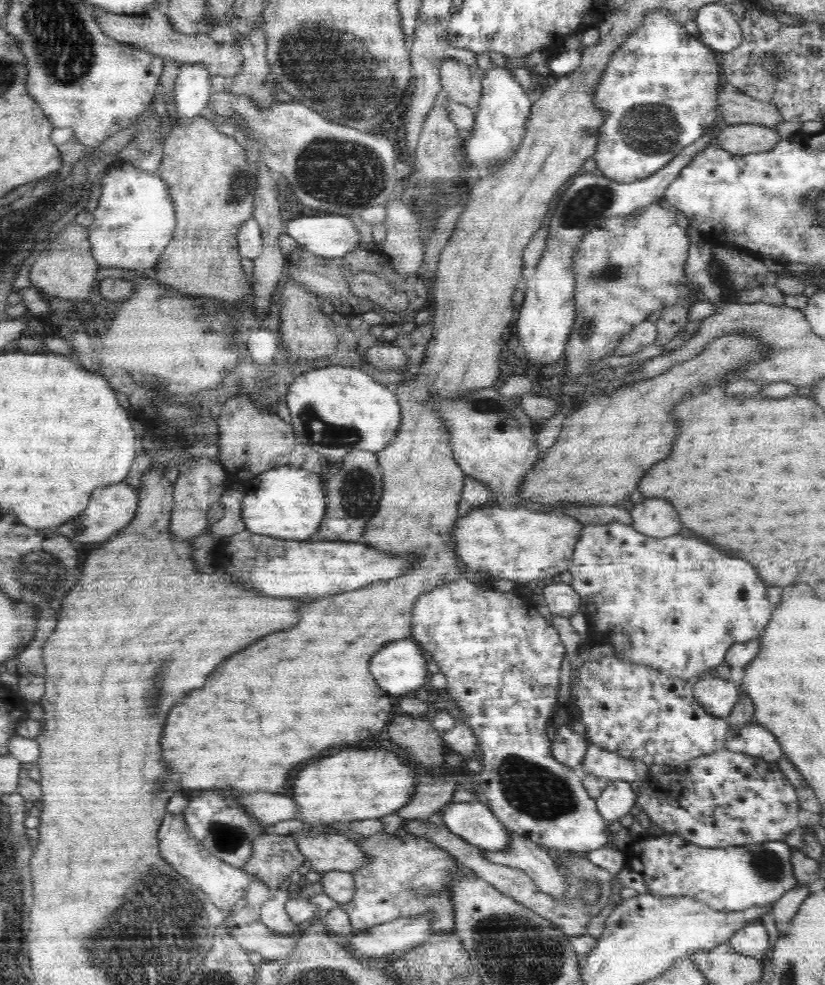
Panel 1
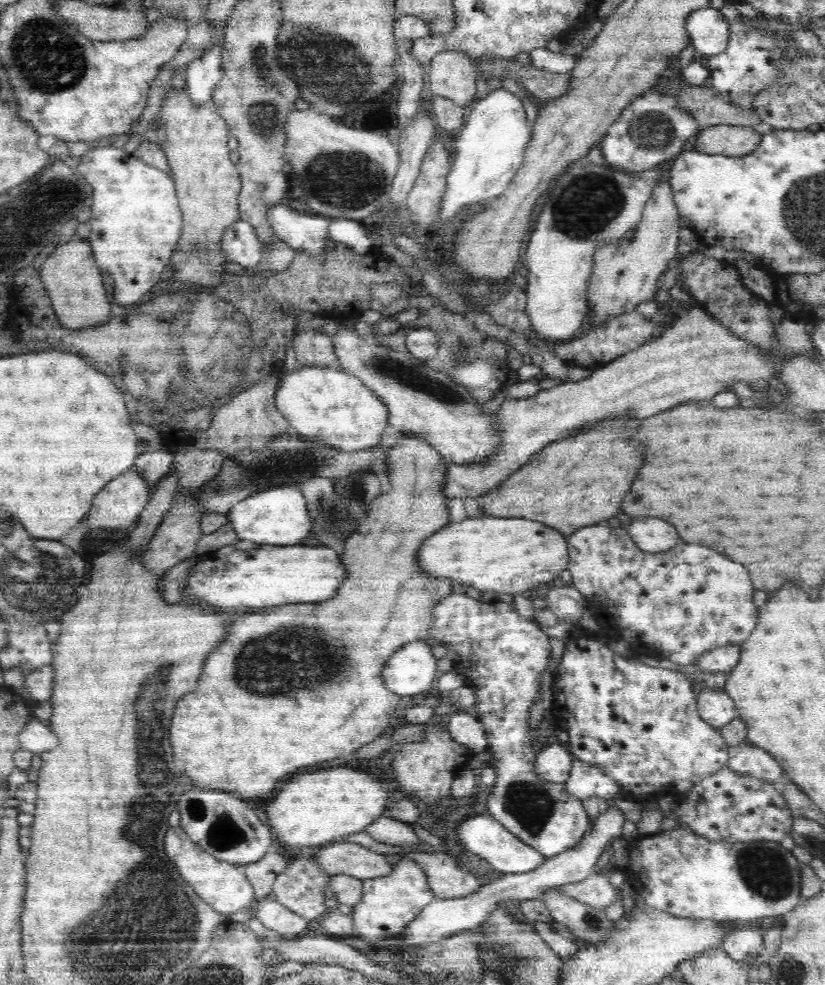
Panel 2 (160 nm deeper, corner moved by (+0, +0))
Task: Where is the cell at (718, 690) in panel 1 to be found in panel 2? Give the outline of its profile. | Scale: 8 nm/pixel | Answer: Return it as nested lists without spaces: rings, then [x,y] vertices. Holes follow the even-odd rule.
[[[703,686],[698,693],[697,709],[702,720],[718,730],[737,718],[734,701],[724,690]]]

